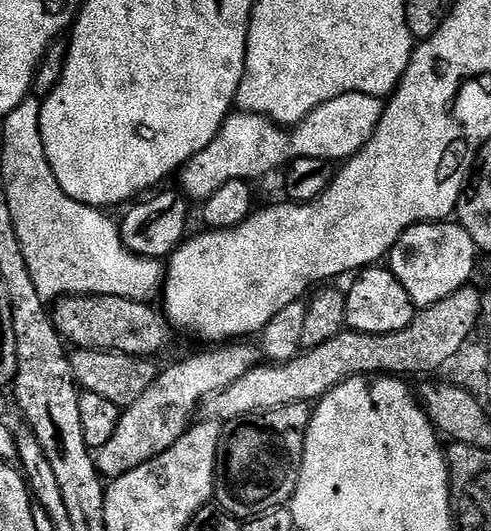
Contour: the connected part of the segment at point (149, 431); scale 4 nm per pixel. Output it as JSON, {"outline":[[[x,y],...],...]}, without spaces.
{"outline":[[[236,340],[219,348],[207,349],[210,351],[206,354],[184,358],[165,370],[163,367],[157,373],[154,384],[150,384],[150,388],[146,388],[146,392],[142,392],[134,404],[123,407],[118,428],[114,428],[114,436],[110,436],[103,448],[95,451],[96,467],[101,475],[108,480],[120,478],[170,449],[190,429],[195,410],[197,413],[208,399],[230,388],[234,380],[239,380],[241,376],[246,376],[246,372],[261,365],[260,347],[253,343],[251,346],[250,343],[248,340]]]}

